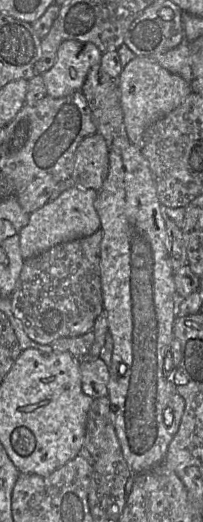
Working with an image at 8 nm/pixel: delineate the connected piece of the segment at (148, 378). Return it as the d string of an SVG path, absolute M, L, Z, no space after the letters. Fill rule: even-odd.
M124 127L109 145L109 171L98 191L94 207L103 231L100 245L103 306L113 339L108 398L124 459L135 475L164 462L168 446L178 431L185 401L164 367L166 355L174 341L174 322L180 299L176 292L174 270L170 266L163 205L158 198L148 161L139 147L130 142Z

